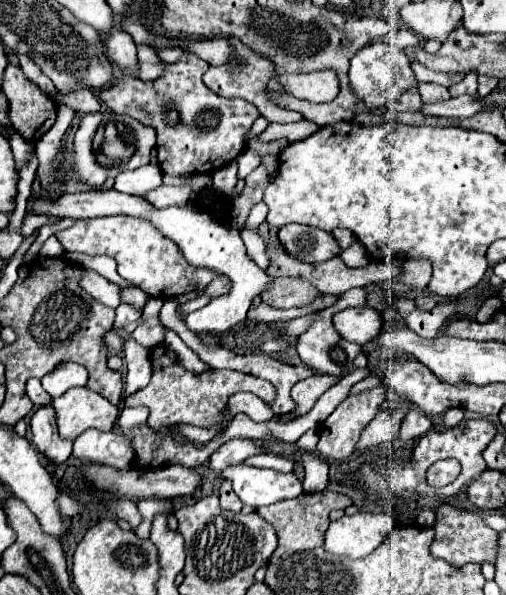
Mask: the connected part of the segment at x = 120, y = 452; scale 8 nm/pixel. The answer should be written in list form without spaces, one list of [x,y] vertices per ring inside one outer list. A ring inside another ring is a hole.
[[[86,430],[74,440],[74,458],[82,462],[98,462],[120,470],[130,470],[134,452],[130,440],[122,432]]]

